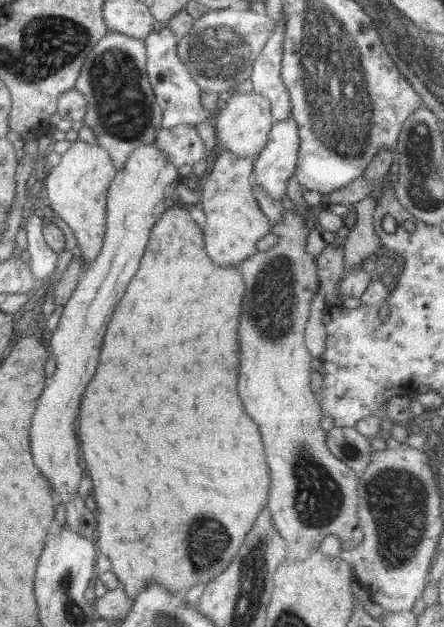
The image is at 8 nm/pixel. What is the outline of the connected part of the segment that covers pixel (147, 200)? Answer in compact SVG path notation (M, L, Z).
M156 145L137 147L120 168L107 192L107 216L101 253L83 270L76 289L63 305L56 329L44 336L49 351L56 359L54 375L46 382L38 401L34 423L30 427L30 445L36 467L46 475L54 497L59 503L69 503L77 496L82 479L78 439L74 421L80 409L80 397L96 373L102 337L106 325L122 299L126 285L138 271L156 222L153 209L166 198L166 187L181 181L177 167Z

